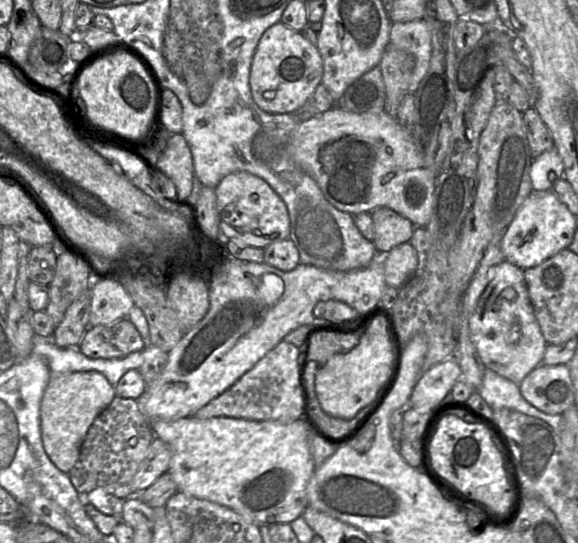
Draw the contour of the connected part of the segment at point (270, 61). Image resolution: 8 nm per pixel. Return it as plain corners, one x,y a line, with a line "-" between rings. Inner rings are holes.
278,22
271,27
269,27
262,35
262,37
259,40
259,43
257,45
257,48
255,50
252,64
251,64
251,70
250,70
250,76
249,76
249,87
251,90
251,95
254,103
263,111
270,113
270,114
290,114
297,109
301,108
305,102
308,100
308,98
314,93
317,86
321,83
323,77
323,63
321,56
316,48
315,45
304,39
299,31
296,31
285,24
-
266,91
272,91
274,92
275,96
273,99
265,99
263,94

